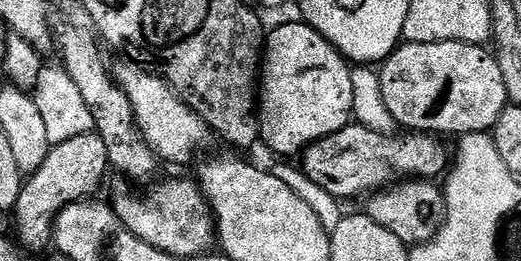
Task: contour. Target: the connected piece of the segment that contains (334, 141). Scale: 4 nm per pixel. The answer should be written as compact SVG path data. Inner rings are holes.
M352 123L304 149L301 168L313 183L338 199L363 199L382 193L392 185L412 179L439 179L448 172L449 149L439 142L442 140L438 136L414 131L402 135L404 137L390 137L387 133L378 133L375 129Z

